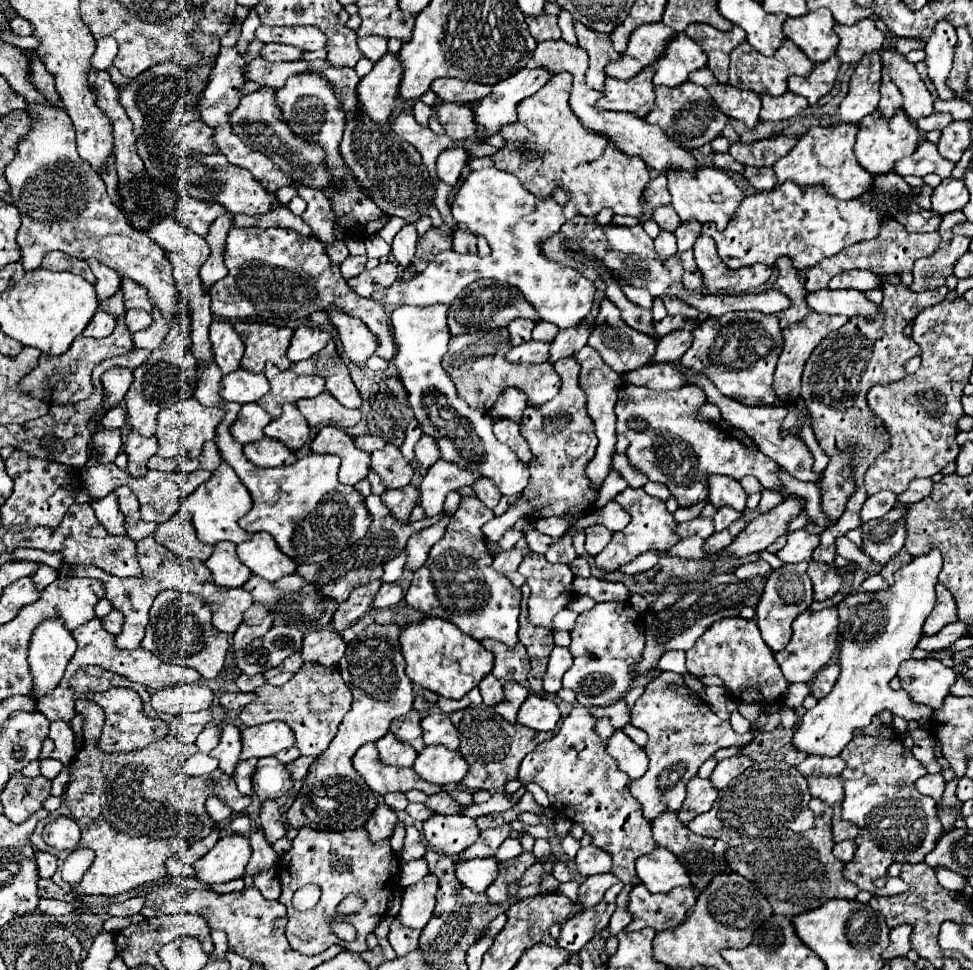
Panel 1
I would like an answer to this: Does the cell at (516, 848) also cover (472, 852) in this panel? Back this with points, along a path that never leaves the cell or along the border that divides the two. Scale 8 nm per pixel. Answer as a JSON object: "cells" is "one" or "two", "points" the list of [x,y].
{"cells":"two","points":[[493,857],[498,852],[500,845],[507,838],[509,838]]}

